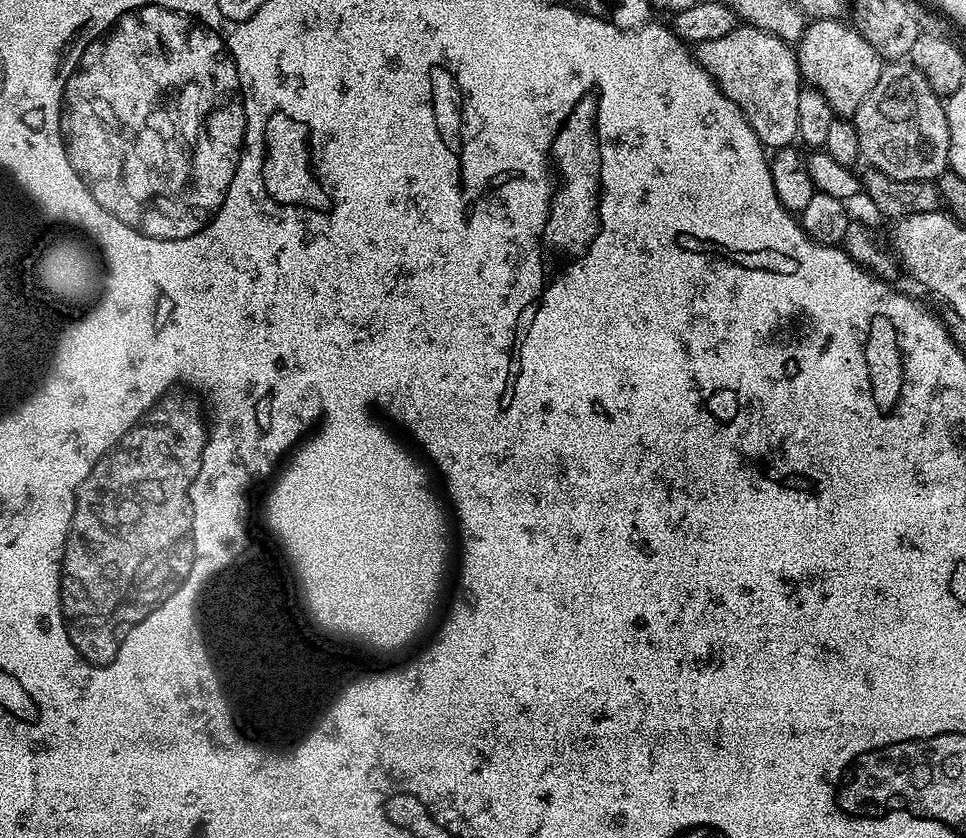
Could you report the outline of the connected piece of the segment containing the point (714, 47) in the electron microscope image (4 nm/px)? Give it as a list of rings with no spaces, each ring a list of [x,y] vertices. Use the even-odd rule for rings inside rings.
[[[738,26],[722,38],[713,38],[711,42],[695,45],[694,55],[702,70],[706,70],[706,74],[710,74],[710,78],[720,88],[722,95],[730,98],[730,102],[734,102],[734,106],[742,110],[742,114],[750,122],[754,134],[758,134],[765,149],[779,150],[797,143],[798,94],[802,87],[802,77],[793,45],[774,34],[766,34],[766,30]]]

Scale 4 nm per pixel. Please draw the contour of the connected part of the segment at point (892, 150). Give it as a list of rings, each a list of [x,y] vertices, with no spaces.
[[[888,62],[881,67],[878,82],[874,90],[858,106],[854,123],[858,134],[860,155],[871,167],[877,168],[895,180],[914,182],[930,180],[935,182],[939,176],[949,171],[950,126],[944,109],[945,101],[936,95],[935,90],[926,82],[926,78],[910,62]]]

